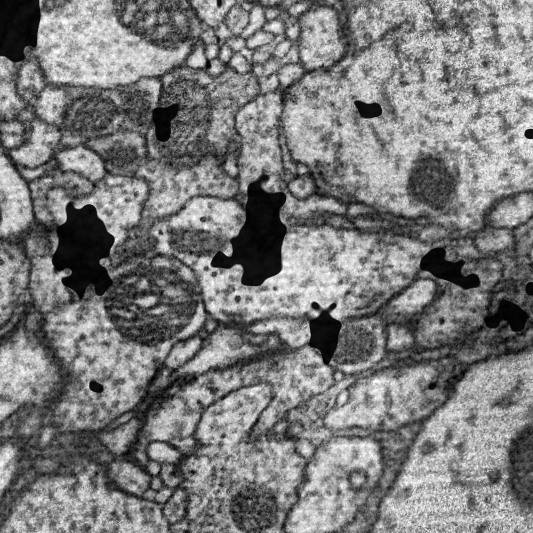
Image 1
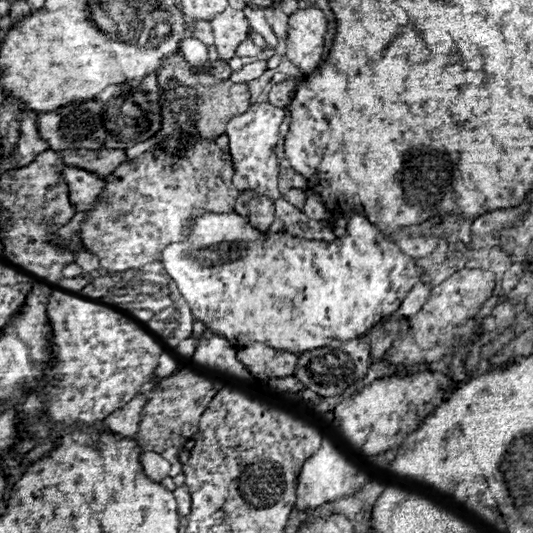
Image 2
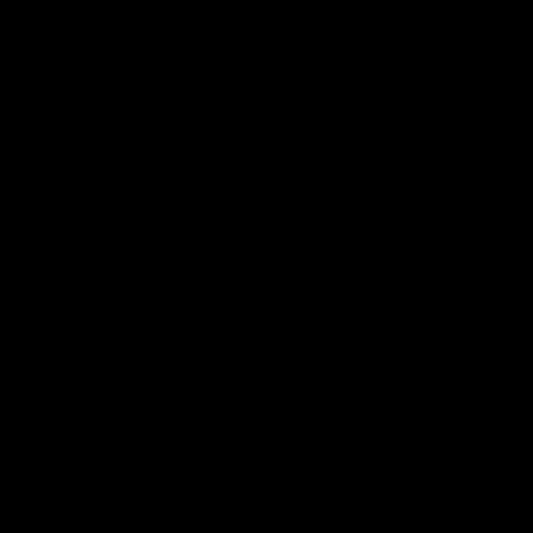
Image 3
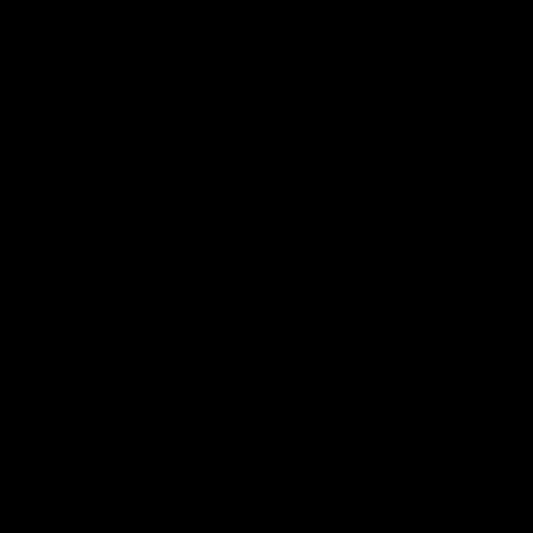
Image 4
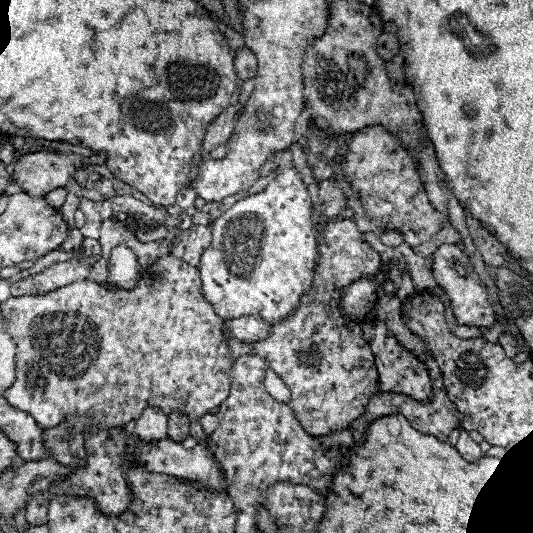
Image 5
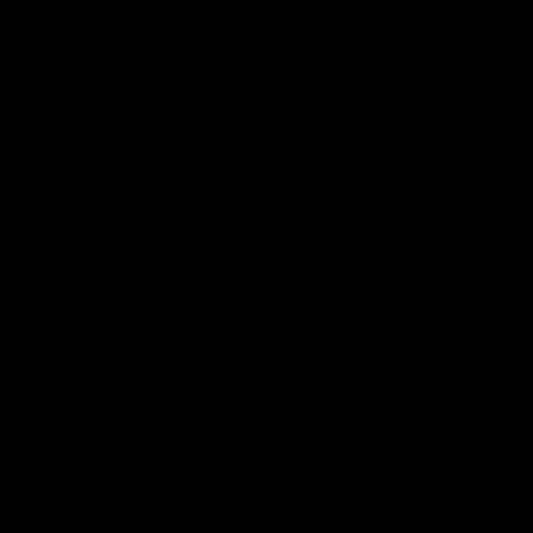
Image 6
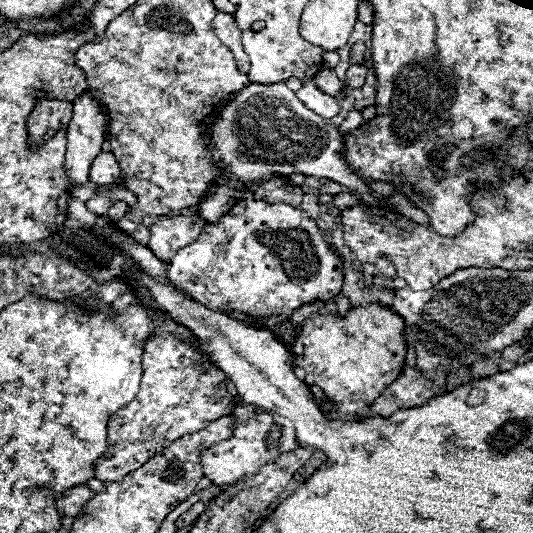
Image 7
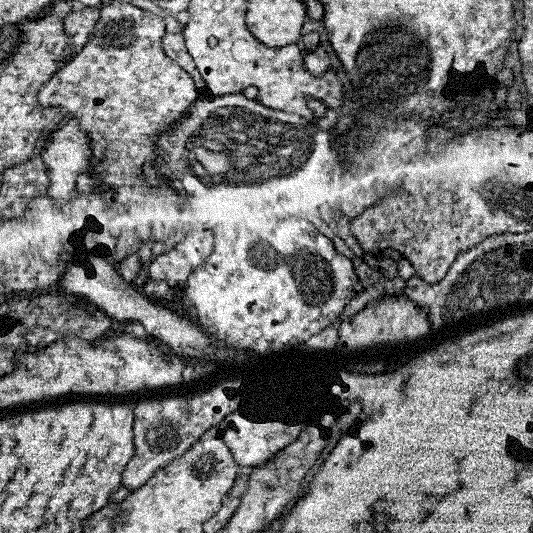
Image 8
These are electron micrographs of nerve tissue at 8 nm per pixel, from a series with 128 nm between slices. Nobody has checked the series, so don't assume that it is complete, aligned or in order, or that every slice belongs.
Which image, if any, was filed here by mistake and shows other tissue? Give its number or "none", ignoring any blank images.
none

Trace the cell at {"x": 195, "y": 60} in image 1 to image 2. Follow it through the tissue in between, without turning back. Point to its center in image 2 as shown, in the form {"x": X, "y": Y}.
{"x": 197, "y": 53}

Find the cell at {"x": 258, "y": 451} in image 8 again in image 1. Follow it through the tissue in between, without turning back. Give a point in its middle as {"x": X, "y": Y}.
{"x": 332, "y": 499}

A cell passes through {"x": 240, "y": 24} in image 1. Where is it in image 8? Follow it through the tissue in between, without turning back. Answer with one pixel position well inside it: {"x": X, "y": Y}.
{"x": 238, "y": 62}

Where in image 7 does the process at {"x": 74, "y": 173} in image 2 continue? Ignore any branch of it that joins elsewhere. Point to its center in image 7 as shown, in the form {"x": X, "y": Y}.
{"x": 105, "y": 172}

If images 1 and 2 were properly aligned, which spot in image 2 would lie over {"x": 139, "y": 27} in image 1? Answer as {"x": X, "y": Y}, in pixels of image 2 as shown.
{"x": 134, "y": 36}

